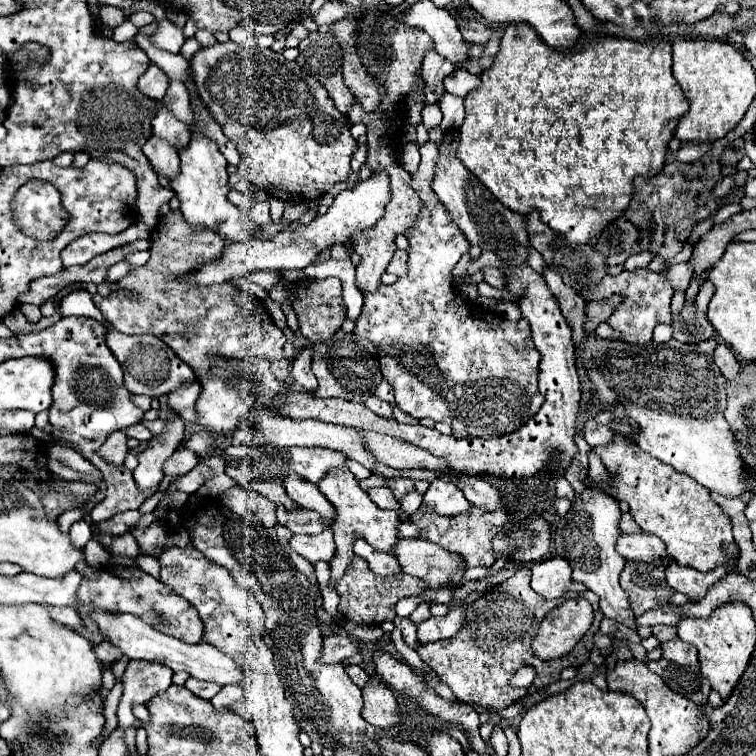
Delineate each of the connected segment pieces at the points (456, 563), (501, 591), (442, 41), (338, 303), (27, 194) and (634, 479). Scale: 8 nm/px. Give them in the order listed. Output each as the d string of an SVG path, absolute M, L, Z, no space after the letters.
M400 539L394 547L402 571L426 583L426 589L442 589L452 575L464 569L464 559L426 539Z
M522 567L514 577L508 581L496 585L488 593L480 595L476 601L472 601L466 609L464 625L462 629L448 639L440 639L428 645L420 645L416 651L418 655L436 671L442 683L446 683L458 701L468 705L478 705L492 711L502 711L508 705L516 703L526 695L526 689L510 685L510 677L520 667L534 667L536 677L534 685L550 685L558 681L558 673L562 671L564 663L566 667L580 667L588 661L588 653L592 649L592 631L580 639L580 643L564 657L542 661L532 653L532 633L536 631L536 623L540 623L546 617L546 609L554 609L556 601L544 601L544 597L536 595L530 586L531 571L528 567Z
M418 1L406 13L396 13L396 19L424 29L434 39L436 51L454 65L468 59L470 45L462 37L456 19L446 9L436 7L432 1Z
M322 279L322 281L300 281L292 287L292 295L288 297L296 317L300 321L300 333L312 341L312 343L320 343L320 341L328 341L342 325L342 321L346 319L346 309L344 309L344 301L342 301L342 283L340 279Z
M32 179L20 187L12 199L12 219L24 235L36 237L38 241L52 241L66 227L66 223L70 221L70 215L64 211L56 187L50 187L50 183Z
M624 435L604 449L594 449L610 473L610 485L598 489L610 493L618 501L630 505L630 515L646 531L666 543L668 555L678 565L688 565L698 571L714 571L726 565L732 557L738 559L738 545L732 537L732 523L710 497L710 491L692 481L692 477L674 471L670 465L656 461L638 445L628 445Z

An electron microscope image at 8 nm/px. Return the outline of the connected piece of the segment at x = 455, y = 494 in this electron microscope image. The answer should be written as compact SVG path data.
M432 481L420 505L420 509L424 511L428 509L428 511L434 511L446 517L468 513L470 507L472 505L466 501L464 493L456 489L454 483L444 483L444 481Z

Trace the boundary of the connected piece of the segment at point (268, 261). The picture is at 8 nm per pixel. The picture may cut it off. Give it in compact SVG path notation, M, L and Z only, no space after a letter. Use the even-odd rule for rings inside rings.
M378 171L372 173L370 179L360 181L354 189L344 189L336 195L334 203L324 215L314 217L312 225L300 225L300 223L290 223L284 231L276 233L272 239L248 239L244 243L228 243L222 249L220 259L210 261L186 275L180 275L178 279L188 283L188 285L198 285L198 287L208 287L216 283L226 283L244 275L250 275L254 271L286 271L286 269L306 269L322 251L330 249L332 245L340 243L344 245L350 241L354 233L360 233L368 227L372 227L382 215L384 207L390 201L390 181L388 173Z

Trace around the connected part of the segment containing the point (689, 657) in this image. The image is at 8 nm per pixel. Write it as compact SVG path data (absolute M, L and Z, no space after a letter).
M672 639L668 643L662 643L662 657L668 661L674 661L678 665L686 667L698 667L698 657L696 657L696 647L690 643L684 643L682 639Z

